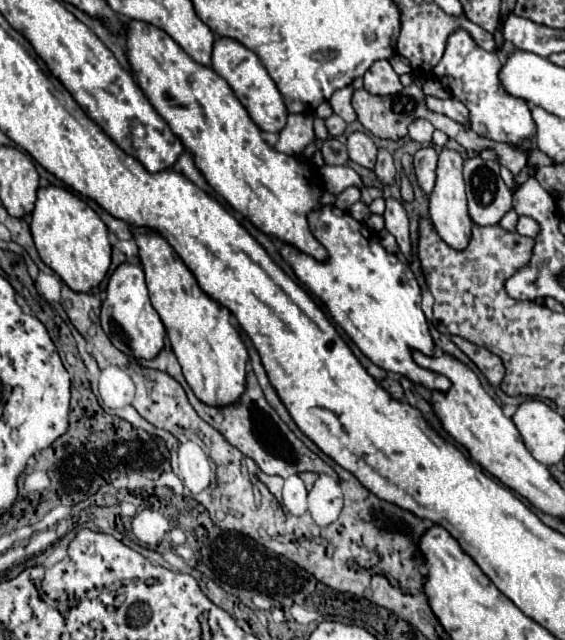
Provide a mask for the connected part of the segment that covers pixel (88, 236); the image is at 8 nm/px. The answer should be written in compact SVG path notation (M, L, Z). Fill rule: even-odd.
M42 187L36 207L30 215L30 229L40 259L54 269L62 281L76 293L92 293L108 275L112 263L112 245L108 229L94 209L64 187Z

